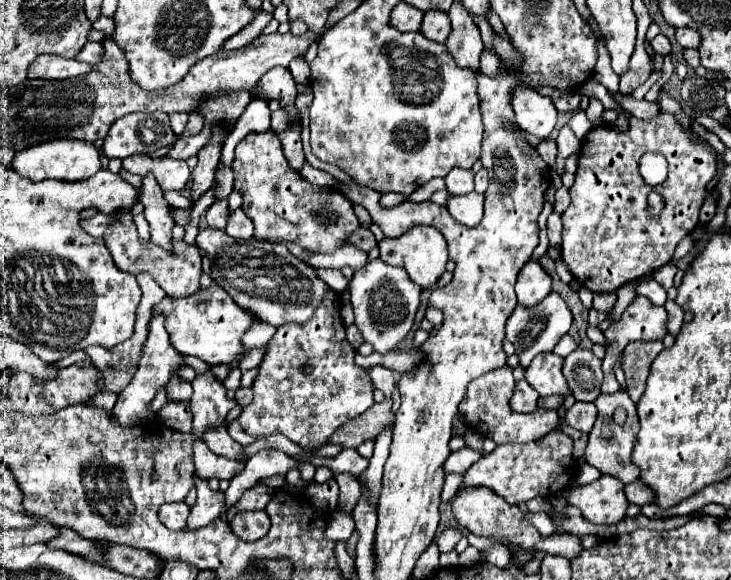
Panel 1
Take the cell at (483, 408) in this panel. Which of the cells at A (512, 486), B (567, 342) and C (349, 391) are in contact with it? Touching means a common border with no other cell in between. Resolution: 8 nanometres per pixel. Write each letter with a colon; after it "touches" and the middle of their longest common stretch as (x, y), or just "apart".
A: touches (528, 442)
B: apart
C: apart

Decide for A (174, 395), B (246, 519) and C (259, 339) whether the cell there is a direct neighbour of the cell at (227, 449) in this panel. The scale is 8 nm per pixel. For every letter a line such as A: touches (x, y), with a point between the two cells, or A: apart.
A: apart
B: apart
C: apart

